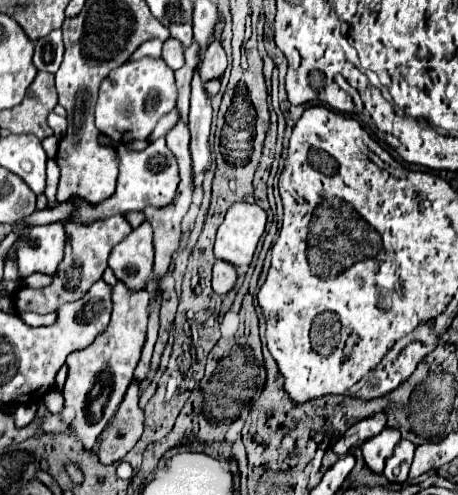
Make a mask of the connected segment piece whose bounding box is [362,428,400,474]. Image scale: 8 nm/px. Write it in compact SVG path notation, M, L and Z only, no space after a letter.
M384 428L380 436L374 436L374 440L368 440L362 448L364 464L374 472L380 474L384 470L384 460L392 454L392 448L400 442L400 434L394 428Z

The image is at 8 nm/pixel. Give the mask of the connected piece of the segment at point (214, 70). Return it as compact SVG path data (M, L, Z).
M212 40L208 50L204 52L204 58L200 64L200 78L202 78L202 82L216 80L216 78L222 78L224 70L226 70L226 54L224 54L220 42Z

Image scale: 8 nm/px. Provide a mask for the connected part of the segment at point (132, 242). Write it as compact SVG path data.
M144 222L140 228L132 230L120 244L116 244L108 258L108 268L114 276L126 284L128 290L138 292L148 288L152 278L152 226Z

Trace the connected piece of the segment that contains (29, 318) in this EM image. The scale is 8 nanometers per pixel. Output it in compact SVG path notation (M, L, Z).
M32 312L20 315L20 318L28 325L33 327L48 326L56 321L56 313L49 313L46 315L39 315Z

